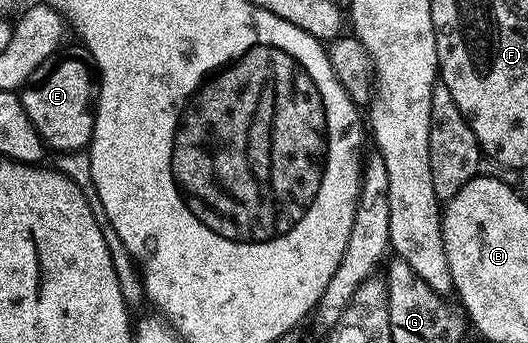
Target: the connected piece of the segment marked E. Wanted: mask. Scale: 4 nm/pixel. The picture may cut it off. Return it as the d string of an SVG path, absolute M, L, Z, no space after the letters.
M80 51L64 52L47 57L19 92L27 118L46 145L58 153L88 149L95 111L95 68L90 57Z

